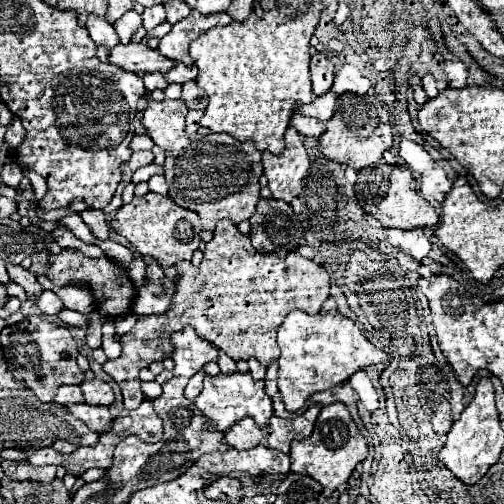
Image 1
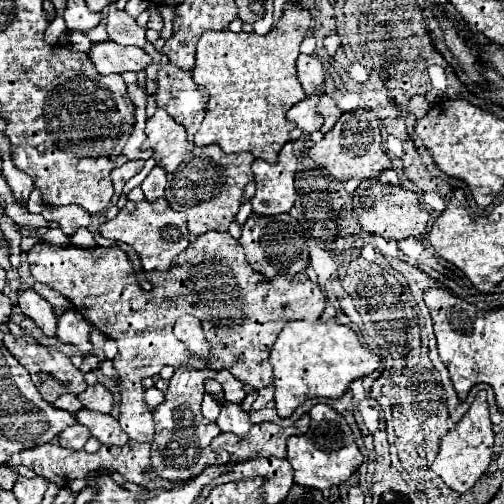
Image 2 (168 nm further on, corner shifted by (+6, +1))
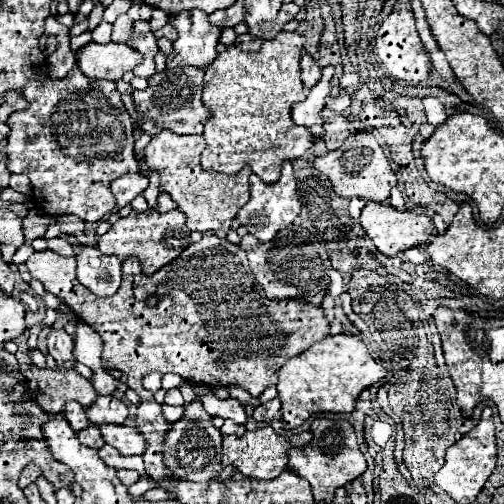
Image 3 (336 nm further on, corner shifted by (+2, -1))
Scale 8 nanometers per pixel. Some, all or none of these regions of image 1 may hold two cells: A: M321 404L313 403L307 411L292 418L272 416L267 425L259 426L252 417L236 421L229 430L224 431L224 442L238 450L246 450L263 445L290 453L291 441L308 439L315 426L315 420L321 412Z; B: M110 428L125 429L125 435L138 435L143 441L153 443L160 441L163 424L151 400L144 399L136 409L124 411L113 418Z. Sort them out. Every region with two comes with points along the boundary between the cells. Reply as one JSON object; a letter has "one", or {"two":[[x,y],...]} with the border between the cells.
{"A":"one","B":"one"}

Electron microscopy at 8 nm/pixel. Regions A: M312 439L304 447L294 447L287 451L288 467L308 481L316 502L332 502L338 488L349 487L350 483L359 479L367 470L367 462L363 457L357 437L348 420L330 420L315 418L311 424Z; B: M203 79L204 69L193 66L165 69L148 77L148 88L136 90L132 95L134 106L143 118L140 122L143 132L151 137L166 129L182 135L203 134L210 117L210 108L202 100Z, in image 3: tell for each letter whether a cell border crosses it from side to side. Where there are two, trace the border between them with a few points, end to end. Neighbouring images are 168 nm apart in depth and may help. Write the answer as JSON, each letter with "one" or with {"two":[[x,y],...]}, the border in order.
{"A":"one","B":"one"}

